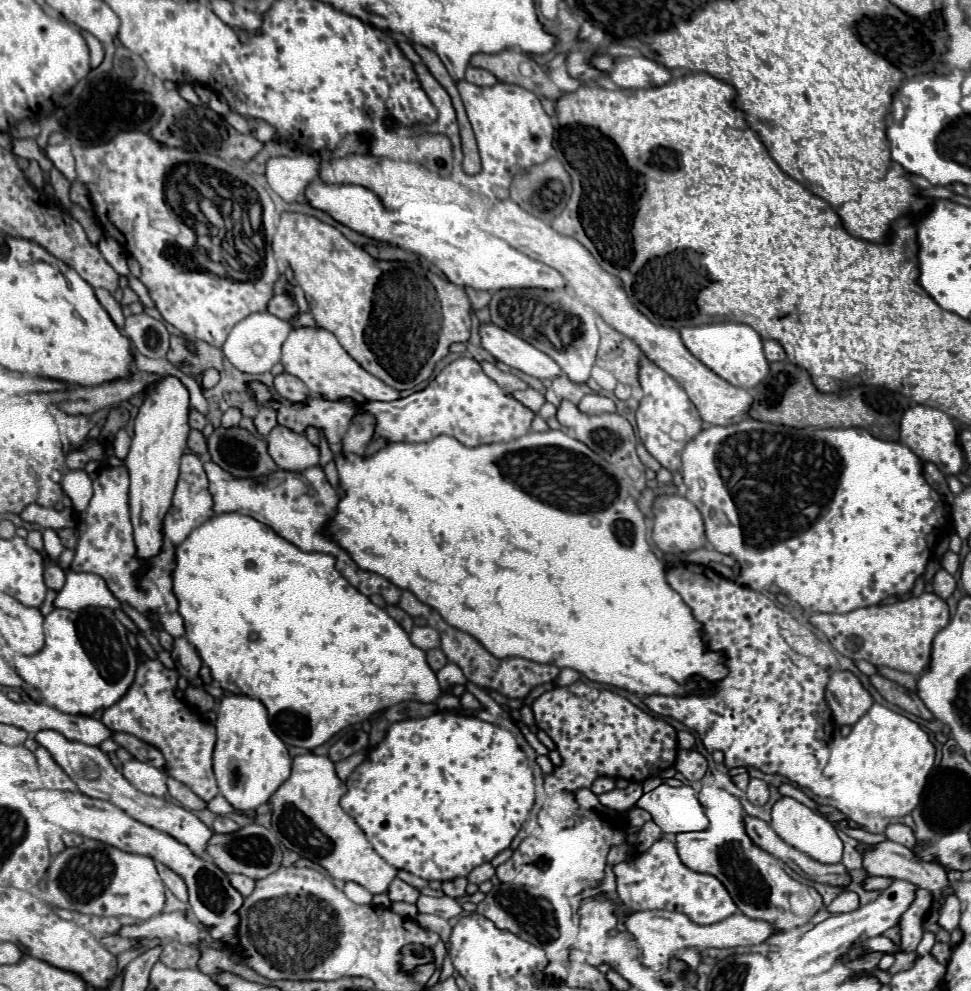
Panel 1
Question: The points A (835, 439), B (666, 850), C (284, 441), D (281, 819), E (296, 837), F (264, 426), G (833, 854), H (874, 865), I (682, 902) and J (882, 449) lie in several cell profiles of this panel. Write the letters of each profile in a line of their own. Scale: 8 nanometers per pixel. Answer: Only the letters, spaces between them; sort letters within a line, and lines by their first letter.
A J
B I
C
D E
F
G
H

